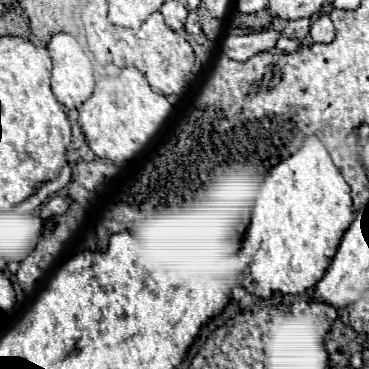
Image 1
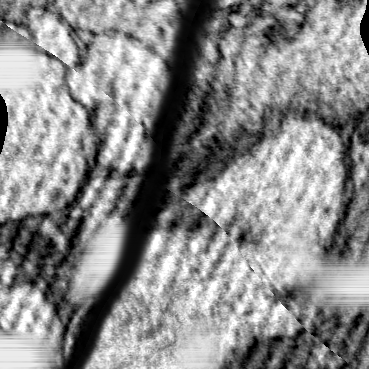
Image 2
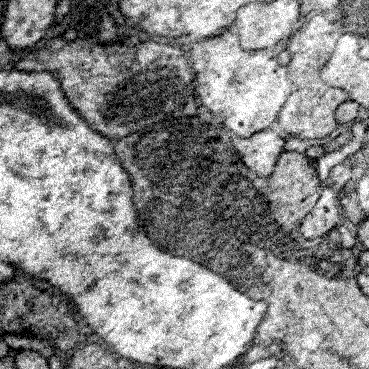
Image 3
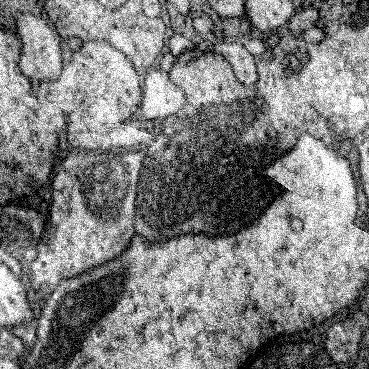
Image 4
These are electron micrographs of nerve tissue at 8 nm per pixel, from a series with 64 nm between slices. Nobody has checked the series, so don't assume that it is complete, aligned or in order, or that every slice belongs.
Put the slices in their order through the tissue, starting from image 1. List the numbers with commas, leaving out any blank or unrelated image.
1, 3, 4, 2

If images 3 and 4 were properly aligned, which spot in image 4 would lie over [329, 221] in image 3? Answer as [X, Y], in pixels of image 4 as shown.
[247, 52]

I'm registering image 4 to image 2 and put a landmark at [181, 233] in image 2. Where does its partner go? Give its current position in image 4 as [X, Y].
[210, 233]

